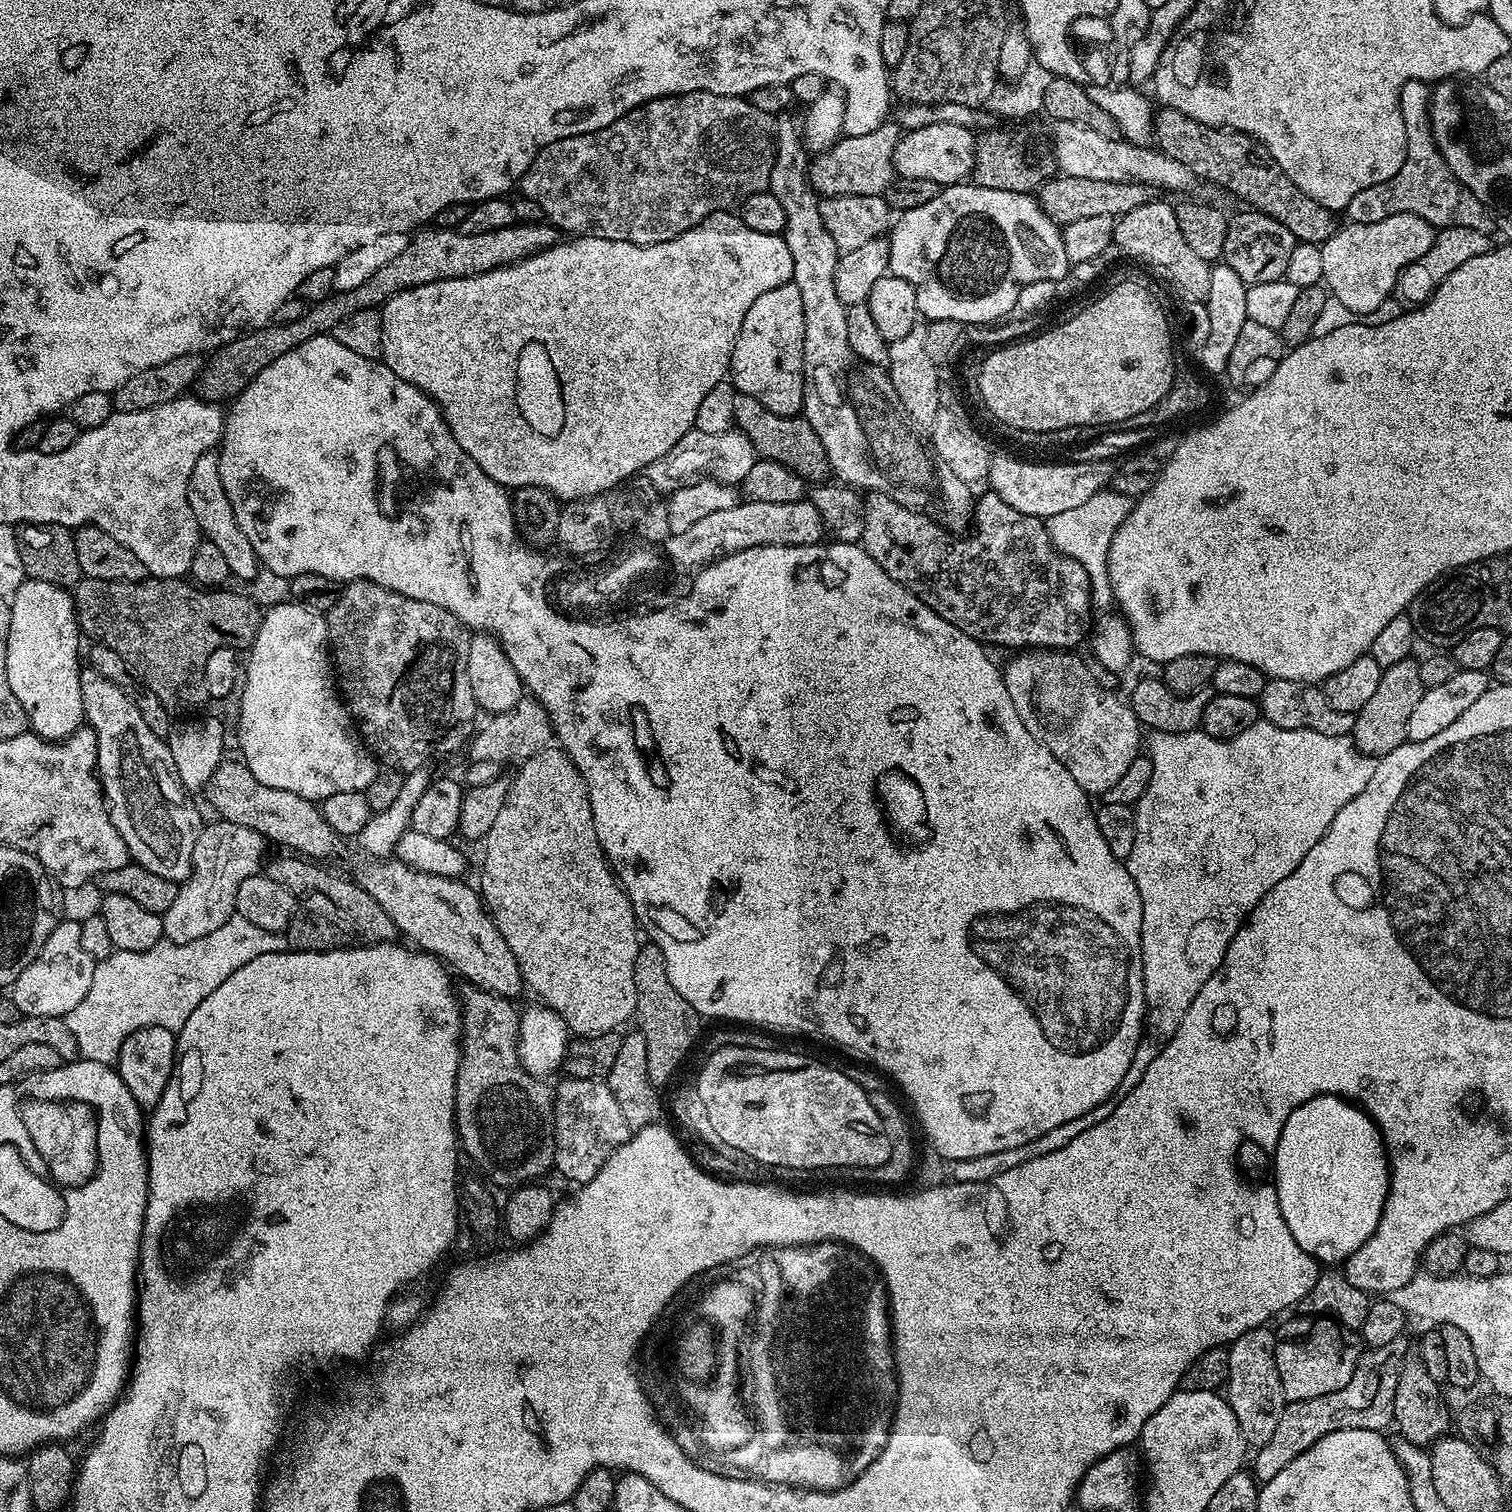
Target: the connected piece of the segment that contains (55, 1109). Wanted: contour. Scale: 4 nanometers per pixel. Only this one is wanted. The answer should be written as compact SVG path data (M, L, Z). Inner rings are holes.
M30 1090L21 1103L20 1117L28 1131L31 1147L40 1156L40 1164L52 1171L57 1185L77 1191L85 1188L99 1173L102 1110L92 1104L92 1100L76 1100L76 1096L44 1096L44 1092Z

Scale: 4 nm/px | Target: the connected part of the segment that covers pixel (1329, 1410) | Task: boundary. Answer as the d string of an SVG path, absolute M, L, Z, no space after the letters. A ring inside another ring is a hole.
M1401 1338L1381 1348L1365 1351L1354 1370L1354 1378L1342 1386L1342 1390L1334 1390L1334 1394L1326 1394L1322 1398L1306 1398L1285 1403L1280 1411L1278 1426L1268 1444L1259 1445L1255 1449L1256 1461L1250 1465L1250 1471L1257 1481L1263 1482L1274 1478L1282 1466L1290 1466L1298 1454L1310 1450L1318 1438L1326 1438L1328 1432L1361 1428L1380 1432L1393 1423L1392 1403L1394 1390L1398 1386L1398 1374L1408 1349L1409 1341Z

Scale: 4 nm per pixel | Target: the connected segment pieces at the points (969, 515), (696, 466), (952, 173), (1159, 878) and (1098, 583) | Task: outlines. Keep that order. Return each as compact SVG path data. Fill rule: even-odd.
M788 114L775 117L776 157L774 170L770 170L768 191L774 194L774 198L778 198L778 202L782 202L782 210L786 210L786 226L782 235L786 246L790 246L790 258L794 258L794 274L791 283L796 284L798 291L802 293L802 314L804 315L802 415L810 422L810 426L814 426L814 434L822 438L822 450L826 450L831 475L839 483L857 490L868 488L869 493L886 494L902 506L935 518L949 533L963 533L967 529L964 527L967 524L969 527L974 520L973 489L965 480L957 480L955 476L941 471L937 461L931 455L924 456L926 448L918 446L914 441L912 427L907 422L906 406L902 406L902 398L898 398L898 390L894 390L892 379L888 377L887 371L879 364L861 362L850 346L850 337L846 334L848 309L838 298L834 286L836 264L840 261L841 253L836 247L834 238L830 238L830 230L826 230L826 222L822 222L820 200L812 183L808 180L810 153L797 121L795 124L790 117L791 115Z
M692 427L682 438L678 438L678 446L670 450L658 462L654 462L646 469L646 477L657 488L660 494L671 494L682 486L692 484L701 478L711 478L731 484L743 485L746 474L750 474L750 468L758 459L758 453L754 442L745 432L733 430L722 434L706 434L702 430Z
M950 122L913 128L901 135L894 150L892 166L897 177L930 178L941 186L962 184L971 177L976 157L976 136L973 129Z
M1263 718L1256 721L1250 730L1242 730L1238 738L1233 740L1219 740L1210 738L1202 730L1191 732L1152 732L1147 737L1146 748L1152 758L1152 773L1150 774L1150 786L1142 794L1142 798L1134 805L1136 817L1134 818L1134 850L1130 850L1127 858L1128 873L1130 878L1138 886L1138 894L1142 898L1142 970L1144 971L1144 1006L1146 1015L1144 1017L1144 1035L1138 1042L1138 1048L1134 1050L1134 1060L1130 1062L1130 1068L1126 1078L1122 1078L1120 1092L1130 1091L1146 1074L1150 1062L1158 1058L1162 1049L1174 1038L1174 1034L1180 1025L1180 1019L1190 1010L1190 1002L1198 998L1198 990L1206 986L1206 982L1218 970L1234 934L1247 920L1248 915L1258 906L1258 902L1267 892L1274 890L1282 878L1286 878L1310 854L1314 842L1318 842L1334 822L1334 814L1346 806L1374 778L1378 760L1375 756L1367 756L1364 752L1357 750L1351 739L1343 736L1331 736L1330 734L1318 734L1314 730L1290 730L1282 726L1274 726L1269 720Z
M1105 490L1082 502L1082 506L1073 506L1070 510L1062 510L1062 514L1047 517L1050 542L1054 542L1056 551L1066 554L1071 560L1077 560L1082 570L1086 570L1092 587L1093 605L1113 603L1112 583L1108 577L1108 551L1118 526L1126 522L1132 505L1133 501L1122 493Z

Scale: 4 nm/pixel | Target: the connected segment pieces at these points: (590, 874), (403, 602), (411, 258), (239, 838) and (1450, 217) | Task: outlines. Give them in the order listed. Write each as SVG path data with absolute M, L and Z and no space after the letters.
M556 746L543 748L537 756L519 765L520 772L511 777L506 802L502 802L502 811L498 813L494 826L490 826L487 836L482 841L484 847L484 873L480 876L478 891L488 909L492 914L492 920L498 926L502 938L506 938L506 946L514 950L514 958L520 967L520 973L525 985L533 988L541 996L547 1007L553 1008L566 1022L569 1033L577 1037L601 1036L607 1032L623 1029L627 1020L631 1021L636 1015L636 991L634 990L634 958L638 958L638 950L642 943L641 933L638 931L636 915L628 896L624 892L620 881L617 880L612 870L608 857L604 855L602 846L598 842L598 834L594 834L594 818L590 810L590 798L588 787L578 774L574 762L563 750Z
M353 580L351 582L345 583L343 585L340 597L334 602L334 606L330 609L330 611L326 614L326 619L328 621L328 642L330 645L330 659L334 665L334 675L338 681L338 692L342 697L345 704L348 705L348 712L351 714L352 719L356 726L356 731L360 733L360 739L364 741L365 744L368 745L368 751L372 753L373 756L376 757L377 761L385 769L395 770L401 774L407 774L409 772L414 772L419 770L419 768L425 767L428 764L427 760L431 758L435 752L452 752L455 748L463 749L465 745L469 743L470 740L470 732L467 732L466 729L460 728L463 724L468 724L472 719L475 718L476 712L478 713L478 705L476 703L476 699L474 698L474 694L470 690L470 674L468 673L468 659L470 658L470 646L468 645L470 639L469 629L465 628L464 624L458 618L454 618L454 614L450 614L444 609L442 606L434 606L428 600L415 600L414 598L406 598L402 594L398 594L397 592L391 592L390 590L386 590L382 586L378 586L374 582L370 582L369 580Z
M517 222L506 226L502 230L490 230L490 234L462 234L455 227L432 227L436 226L428 226L417 231L409 239L406 250L402 250L402 254L398 254L393 260L386 262L386 266L374 270L374 274L370 274L370 278L366 278L366 282L354 286L354 290L336 292L322 302L311 305L294 322L286 322L285 324L273 322L256 329L254 332L245 332L237 340L231 340L229 344L224 344L216 349L207 357L204 370L200 373L198 381L200 399L213 402L231 402L235 400L242 390L246 390L246 386L250 386L250 382L254 382L254 378L258 378L258 374L262 374L262 370L266 370L266 366L270 366L270 362L282 358L282 354L290 354L290 350L294 350L294 346L302 346L302 342L310 342L310 338L315 336L327 336L335 333L338 322L342 322L342 318L350 318L350 314L358 314L358 310L383 309L387 300L394 298L402 290L414 286L426 286L426 282L442 282L450 278L470 278L478 274L486 274L495 268L505 268L508 264L517 264L519 260L525 260L527 256L537 256L542 250L553 248L558 243L557 229L548 222L536 224Z
M217 819L215 823L201 827L198 842L194 842L192 872L180 884L178 898L174 898L170 910L162 913L164 935L175 944L206 938L206 934L218 930L222 922L229 920L236 911L238 886L242 886L246 878L257 875L266 860L266 841L262 834L229 820Z
M1411 80L1402 86L1400 91L1400 109L1402 118L1406 122L1406 134L1408 135L1408 157L1404 160L1402 170L1394 174L1386 182L1378 182L1378 186L1369 186L1367 190L1361 190L1350 198L1346 209L1346 216L1351 223L1369 224L1370 222L1382 222L1382 218L1390 218L1394 214L1414 214L1426 222L1430 222L1433 228L1453 228L1454 226L1466 226L1470 230L1491 233L1494 228L1494 216L1488 205L1457 180L1454 173L1448 169L1441 152L1436 151L1436 139L1432 137L1432 125L1428 118L1428 109L1432 102L1432 94L1429 85L1422 80Z

